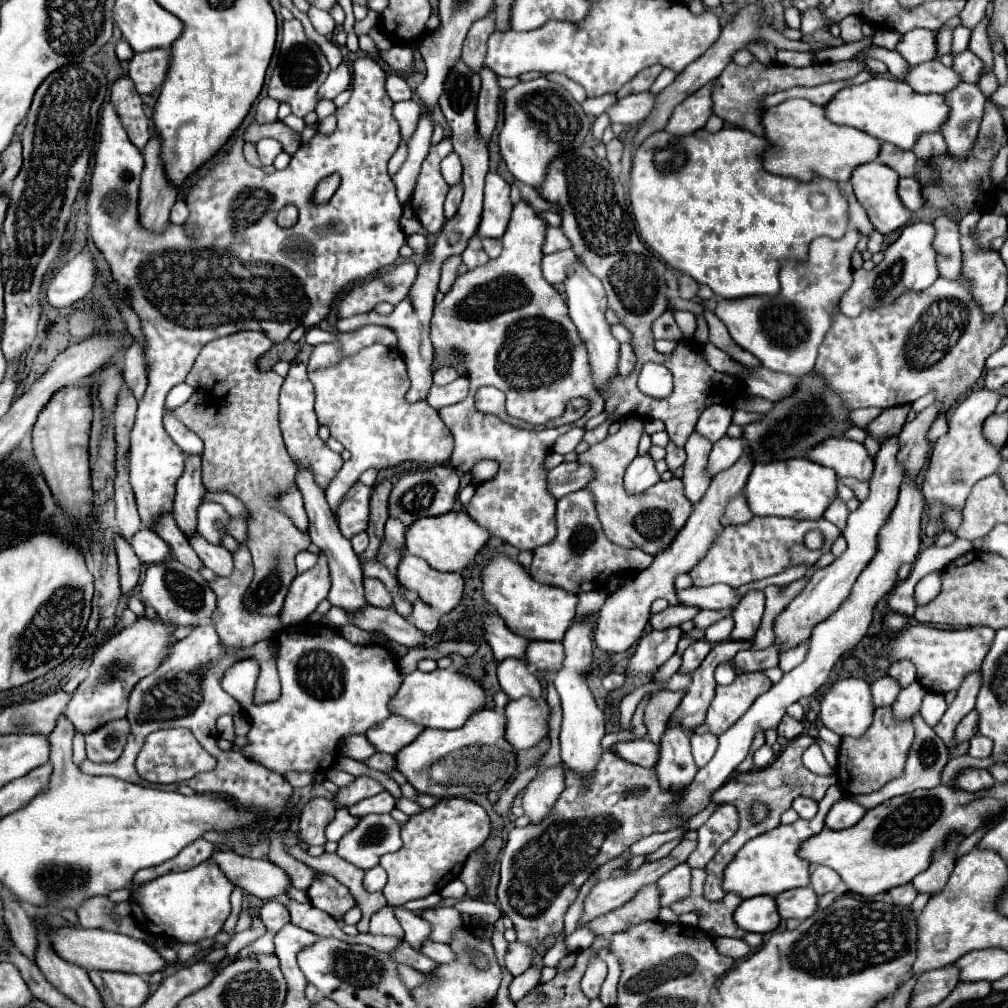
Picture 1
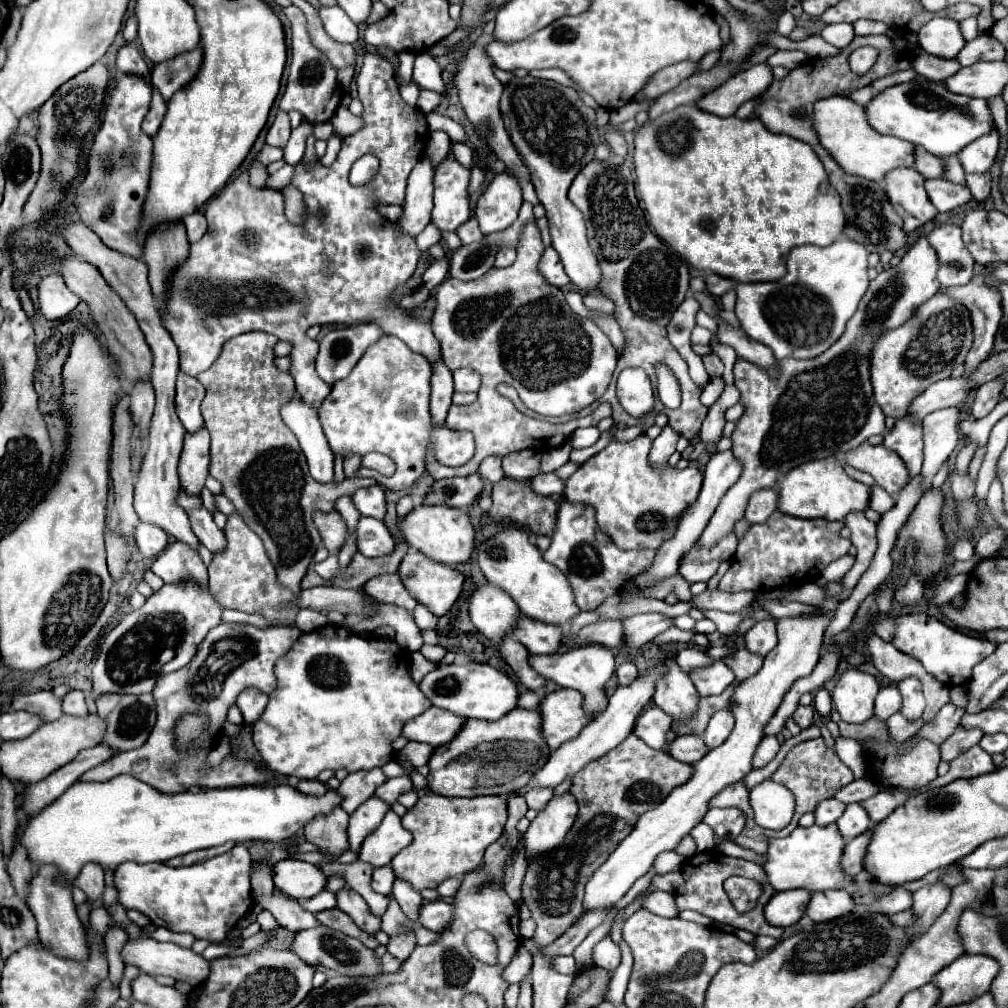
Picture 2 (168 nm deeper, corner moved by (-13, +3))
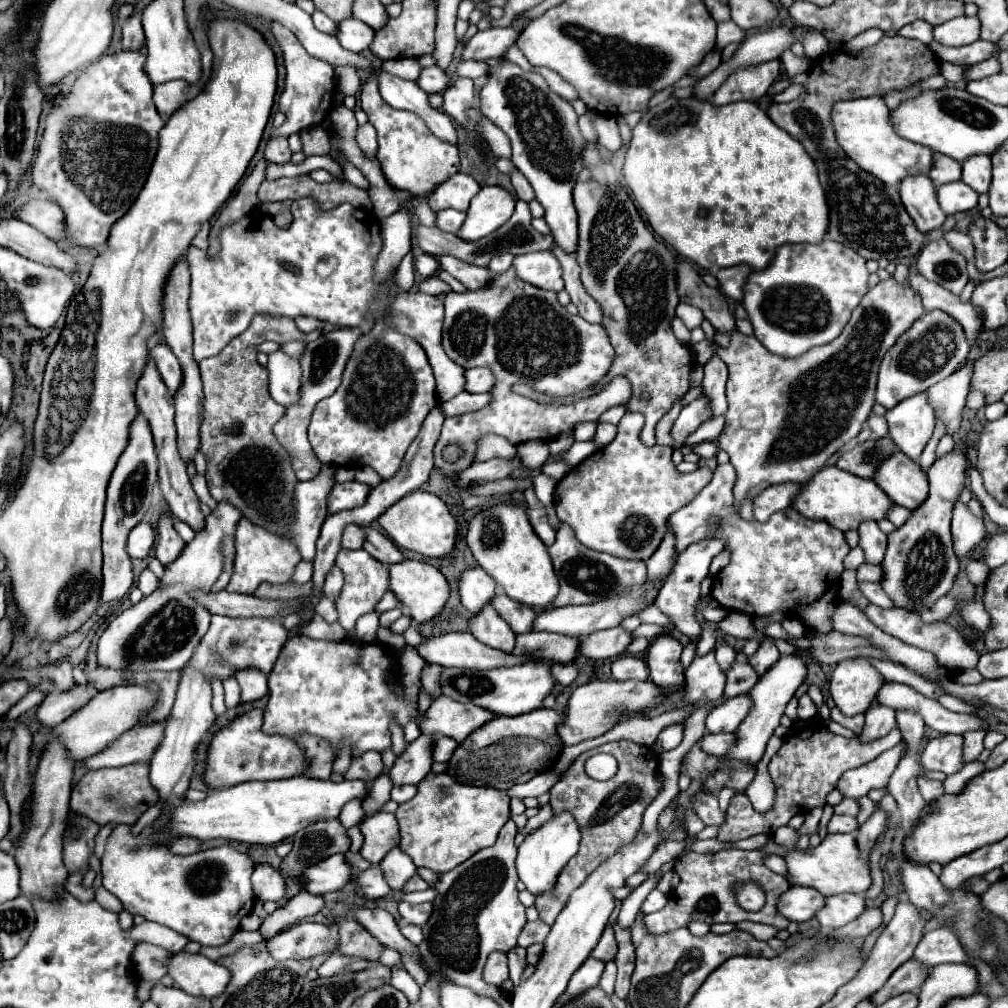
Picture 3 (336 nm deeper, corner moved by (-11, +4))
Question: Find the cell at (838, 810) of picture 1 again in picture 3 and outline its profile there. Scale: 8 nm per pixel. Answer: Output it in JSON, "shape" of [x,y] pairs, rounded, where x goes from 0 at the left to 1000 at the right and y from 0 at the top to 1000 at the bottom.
{"shape":[[[825,809],[825,813],[819,818],[821,826],[847,826],[851,822],[849,811],[841,809]]]}

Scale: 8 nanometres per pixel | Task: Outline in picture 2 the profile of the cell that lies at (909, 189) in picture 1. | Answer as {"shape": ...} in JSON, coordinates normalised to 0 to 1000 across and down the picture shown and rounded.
{"shape":[[[937,177],[919,179],[917,187],[919,187],[919,192],[921,192],[923,200],[929,204],[931,210],[942,210],[942,208],[958,202],[960,198],[964,198],[964,192],[958,185],[944,183]]]}

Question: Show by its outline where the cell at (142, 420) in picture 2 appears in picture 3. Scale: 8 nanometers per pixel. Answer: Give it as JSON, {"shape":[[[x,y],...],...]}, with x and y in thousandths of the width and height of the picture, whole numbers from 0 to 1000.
{"shape":[[[137,412],[129,424],[129,438],[125,447],[121,449],[109,481],[107,481],[107,495],[105,495],[105,509],[101,519],[101,549],[103,549],[103,563],[101,563],[101,584],[99,584],[99,600],[109,596],[121,594],[129,580],[131,580],[131,559],[125,549],[125,533],[133,521],[137,521],[147,509],[151,501],[153,483],[157,479],[157,455],[153,447],[151,430],[147,426],[145,414]]]}

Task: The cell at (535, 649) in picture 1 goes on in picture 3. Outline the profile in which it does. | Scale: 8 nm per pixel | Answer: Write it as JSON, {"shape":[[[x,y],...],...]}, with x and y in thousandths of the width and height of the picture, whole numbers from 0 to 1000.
{"shape":[[[494,588],[486,596],[486,600],[496,608],[496,612],[508,622],[510,628],[522,628],[528,624],[528,614],[532,612],[532,606],[524,604],[524,600],[516,600],[500,588]]]}

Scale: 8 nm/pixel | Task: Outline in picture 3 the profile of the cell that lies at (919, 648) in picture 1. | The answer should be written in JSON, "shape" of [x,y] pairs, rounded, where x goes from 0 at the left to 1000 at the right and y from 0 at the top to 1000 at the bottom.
{"shape":[[[865,598],[857,604],[857,608],[877,628],[881,628],[881,630],[885,630],[885,632],[889,632],[889,634],[893,634],[893,636],[897,636],[901,640],[907,640],[911,644],[925,646],[931,652],[931,658],[935,662],[938,662],[940,666],[964,664],[970,658],[970,646],[966,644],[966,640],[952,626],[942,622],[940,618],[919,620],[919,618],[915,618],[913,610],[909,610],[909,608],[903,608],[903,606],[897,606],[897,604],[889,604],[889,602],[887,604],[875,604],[875,602],[869,602]]]}

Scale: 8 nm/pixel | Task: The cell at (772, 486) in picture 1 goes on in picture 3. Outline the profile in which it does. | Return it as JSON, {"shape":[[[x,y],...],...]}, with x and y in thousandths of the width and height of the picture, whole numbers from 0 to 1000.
{"shape":[[[821,461],[821,463],[815,463],[798,481],[796,489],[788,495],[786,503],[802,515],[815,515],[823,519],[825,523],[831,523],[833,527],[843,527],[843,525],[851,525],[853,517],[879,515],[879,509],[885,503],[885,495],[869,481],[869,477],[855,475],[827,461]]]}

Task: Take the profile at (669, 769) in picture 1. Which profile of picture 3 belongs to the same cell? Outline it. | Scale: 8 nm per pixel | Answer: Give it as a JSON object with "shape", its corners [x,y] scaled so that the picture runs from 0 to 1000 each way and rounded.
{"shape":[[[657,628],[647,634],[643,642],[643,664],[645,674],[651,680],[665,682],[679,678],[679,662],[675,658],[677,640],[665,628]]]}

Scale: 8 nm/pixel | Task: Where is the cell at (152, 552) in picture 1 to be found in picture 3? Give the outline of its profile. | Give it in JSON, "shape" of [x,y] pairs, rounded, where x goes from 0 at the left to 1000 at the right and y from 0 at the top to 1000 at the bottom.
{"shape":[[[139,519],[135,521],[129,531],[127,531],[127,537],[125,537],[125,547],[131,555],[143,555],[151,541],[153,541],[153,535],[155,535],[155,529],[153,529],[153,523],[149,519]]]}

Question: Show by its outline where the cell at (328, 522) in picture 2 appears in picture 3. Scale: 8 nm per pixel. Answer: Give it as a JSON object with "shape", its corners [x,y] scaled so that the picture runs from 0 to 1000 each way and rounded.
{"shape":[[[345,521],[345,523],[341,525],[339,543],[341,543],[341,545],[359,545],[359,539],[361,539],[361,527],[359,527],[359,523]]]}

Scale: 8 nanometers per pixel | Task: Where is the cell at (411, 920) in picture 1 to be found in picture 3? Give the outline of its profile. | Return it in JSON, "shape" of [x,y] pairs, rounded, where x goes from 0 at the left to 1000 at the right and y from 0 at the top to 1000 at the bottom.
{"shape":[[[393,838],[393,842],[385,844],[385,850],[381,850],[381,854],[377,854],[377,862],[379,862],[385,878],[393,884],[399,884],[401,876],[413,866],[413,858],[397,842],[397,838]]]}

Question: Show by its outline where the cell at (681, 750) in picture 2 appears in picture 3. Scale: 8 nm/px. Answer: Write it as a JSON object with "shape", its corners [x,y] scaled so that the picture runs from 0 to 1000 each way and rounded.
{"shape":[[[710,727],[710,729],[700,729],[694,735],[696,743],[704,749],[720,749],[726,739],[730,739],[730,727]]]}

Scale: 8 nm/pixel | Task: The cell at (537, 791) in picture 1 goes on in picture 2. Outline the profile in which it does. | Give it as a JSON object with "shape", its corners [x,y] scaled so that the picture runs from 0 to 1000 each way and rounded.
{"shape":[[[565,786],[550,790],[538,804],[534,804],[534,810],[528,813],[524,825],[520,827],[522,847],[528,851],[530,847],[534,849],[552,841],[569,817],[571,806],[573,798]]]}

